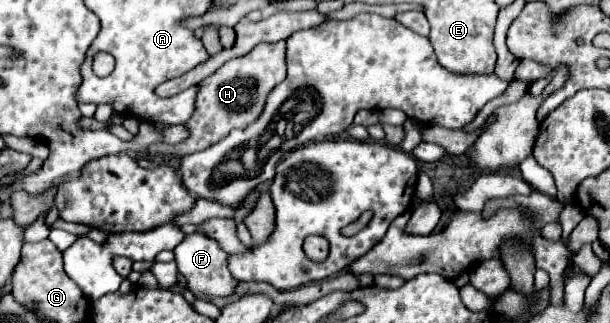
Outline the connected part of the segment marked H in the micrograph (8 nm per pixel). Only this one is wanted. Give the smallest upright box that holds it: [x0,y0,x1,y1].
[149,40,287,157]

